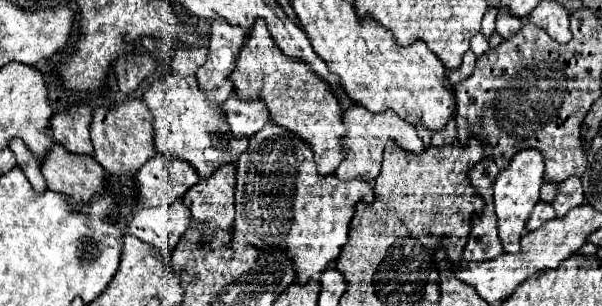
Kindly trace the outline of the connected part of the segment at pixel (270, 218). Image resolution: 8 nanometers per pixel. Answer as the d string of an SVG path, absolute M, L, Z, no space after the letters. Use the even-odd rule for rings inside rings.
M268 121L262 131L258 131L250 143L246 153L236 163L236 221L234 227L246 235L246 241L258 249L280 249L290 253L296 267L296 283L306 283L310 279L318 279L320 273L340 255L340 249L348 241L348 225L354 217L356 203L374 201L372 185L362 179L342 181L336 175L320 175L316 173L314 151L296 133L274 125Z

